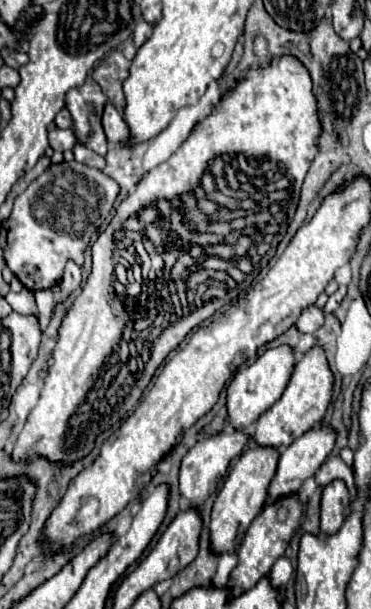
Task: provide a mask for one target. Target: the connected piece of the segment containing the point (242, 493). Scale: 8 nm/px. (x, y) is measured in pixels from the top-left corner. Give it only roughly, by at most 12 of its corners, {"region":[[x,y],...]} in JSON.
{"region":[[251,446],[211,510],[215,554],[235,552],[267,500],[279,450]]}

